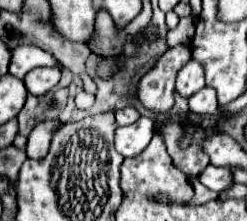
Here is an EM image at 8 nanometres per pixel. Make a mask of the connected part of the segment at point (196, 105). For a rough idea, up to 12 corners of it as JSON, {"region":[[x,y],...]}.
{"region":[[203,87],[189,97],[189,111],[199,115],[231,117],[219,111],[217,95]]}

